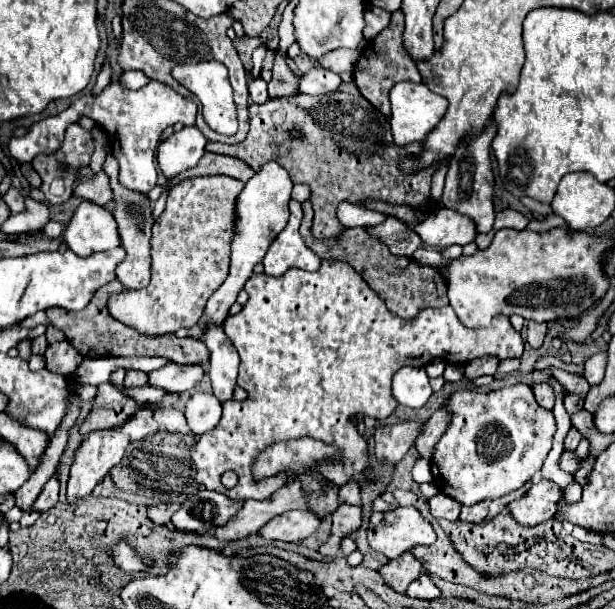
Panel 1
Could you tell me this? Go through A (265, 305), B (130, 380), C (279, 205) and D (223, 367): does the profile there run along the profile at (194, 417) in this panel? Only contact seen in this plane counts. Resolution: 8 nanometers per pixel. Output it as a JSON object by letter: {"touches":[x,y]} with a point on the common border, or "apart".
{"A":{"touches":[216,425]},"B":"apart","C":"apart","D":{"touches":[216,398]}}

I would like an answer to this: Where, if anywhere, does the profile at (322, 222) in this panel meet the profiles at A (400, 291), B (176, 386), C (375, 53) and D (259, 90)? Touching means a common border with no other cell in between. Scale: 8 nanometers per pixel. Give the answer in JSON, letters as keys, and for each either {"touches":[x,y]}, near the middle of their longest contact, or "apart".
{"A":{"touches":[311,226]},"B":"apart","C":{"touches":[368,100]},"D":{"touches":[259,103]}}

